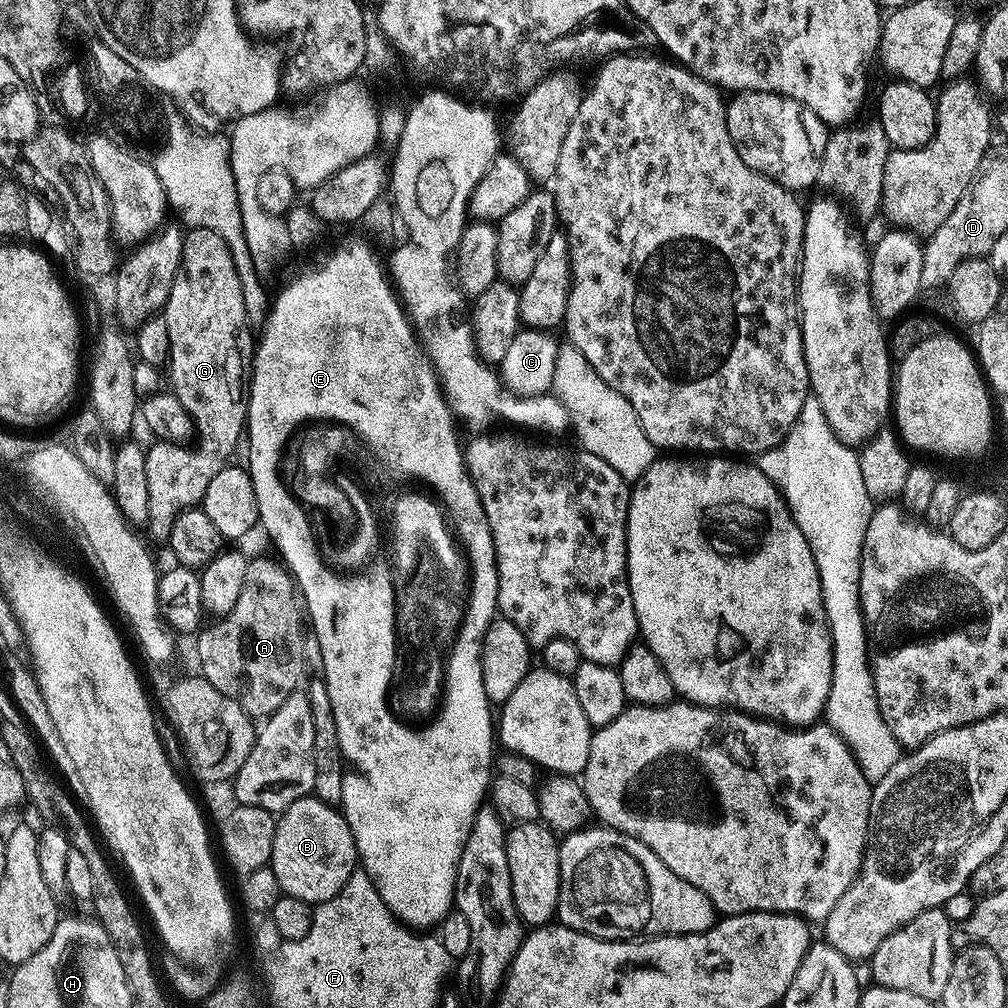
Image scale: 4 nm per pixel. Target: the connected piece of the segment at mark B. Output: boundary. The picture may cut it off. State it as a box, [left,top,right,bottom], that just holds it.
[270,795,358,906]

